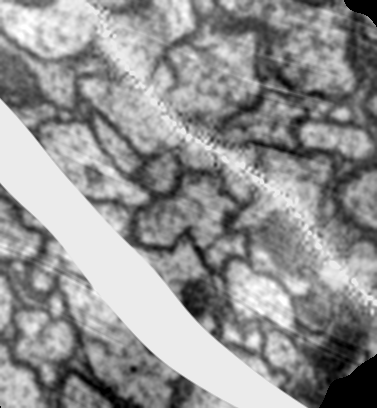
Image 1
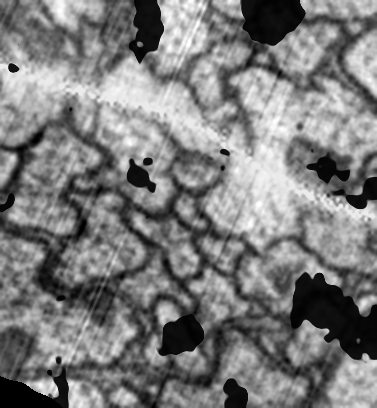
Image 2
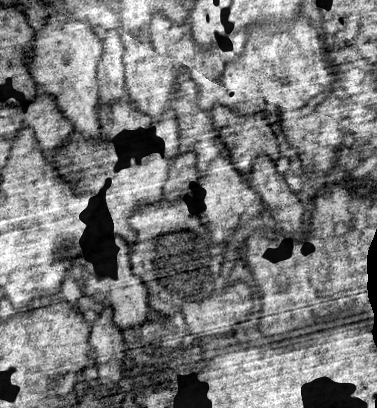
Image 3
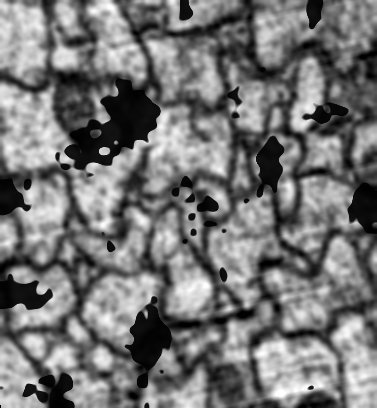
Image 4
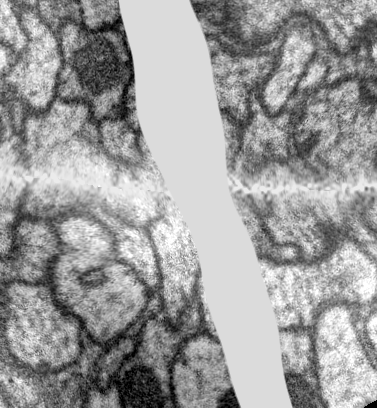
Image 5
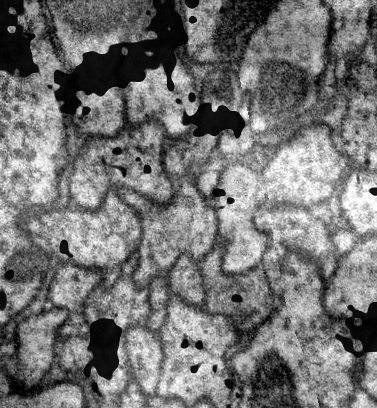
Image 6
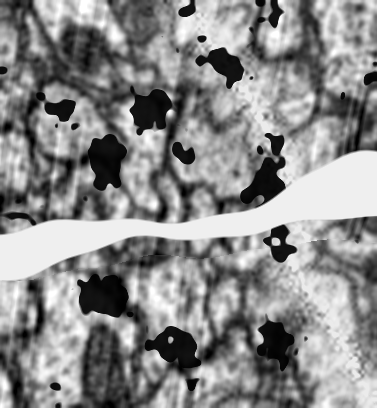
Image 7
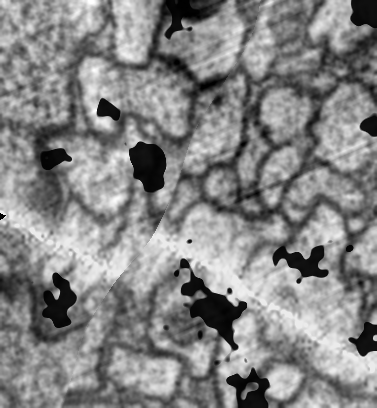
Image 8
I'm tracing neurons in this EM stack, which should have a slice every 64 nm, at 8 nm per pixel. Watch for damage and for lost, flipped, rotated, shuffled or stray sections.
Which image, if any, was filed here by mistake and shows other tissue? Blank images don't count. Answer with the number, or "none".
none

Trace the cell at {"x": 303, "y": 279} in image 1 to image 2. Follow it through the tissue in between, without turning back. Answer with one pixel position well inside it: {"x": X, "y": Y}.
{"x": 285, "y": 281}

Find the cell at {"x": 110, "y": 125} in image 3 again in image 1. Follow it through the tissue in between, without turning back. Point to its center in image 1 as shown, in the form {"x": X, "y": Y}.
{"x": 162, "y": 175}

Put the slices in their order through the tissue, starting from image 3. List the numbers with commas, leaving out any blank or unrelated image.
3, 1, 5, 8, 2, 4, 7, 6

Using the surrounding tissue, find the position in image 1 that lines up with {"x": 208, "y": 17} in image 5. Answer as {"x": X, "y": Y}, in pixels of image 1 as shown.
{"x": 348, "y": 241}

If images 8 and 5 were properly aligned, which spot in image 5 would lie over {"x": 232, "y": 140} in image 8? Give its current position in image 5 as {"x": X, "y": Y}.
{"x": 158, "y": 244}

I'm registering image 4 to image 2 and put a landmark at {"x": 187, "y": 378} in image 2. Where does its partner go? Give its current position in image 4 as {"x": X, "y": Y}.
{"x": 325, "y": 67}

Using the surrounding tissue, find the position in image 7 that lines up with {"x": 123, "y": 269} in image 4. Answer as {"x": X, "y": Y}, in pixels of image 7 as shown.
{"x": 83, "y": 154}

